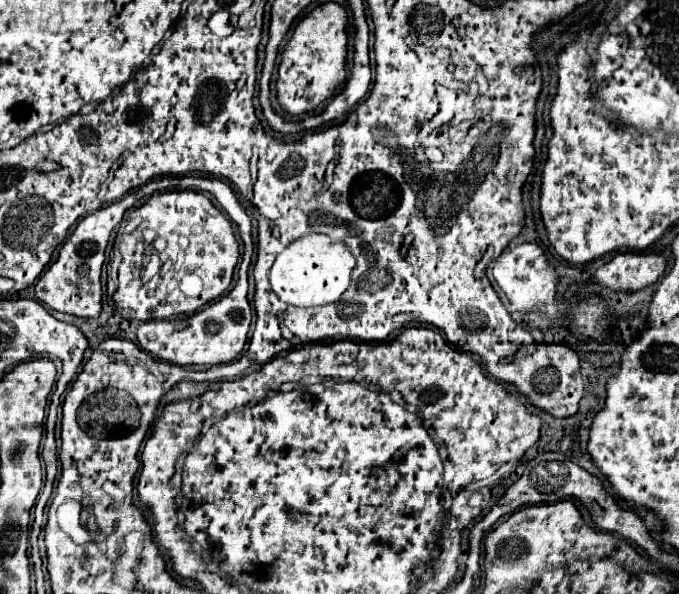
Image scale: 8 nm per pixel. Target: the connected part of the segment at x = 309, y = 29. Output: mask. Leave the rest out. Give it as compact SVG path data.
M324 3L304 17L288 41L278 69L278 101L290 115L300 115L320 107L344 83L348 13L338 3Z

